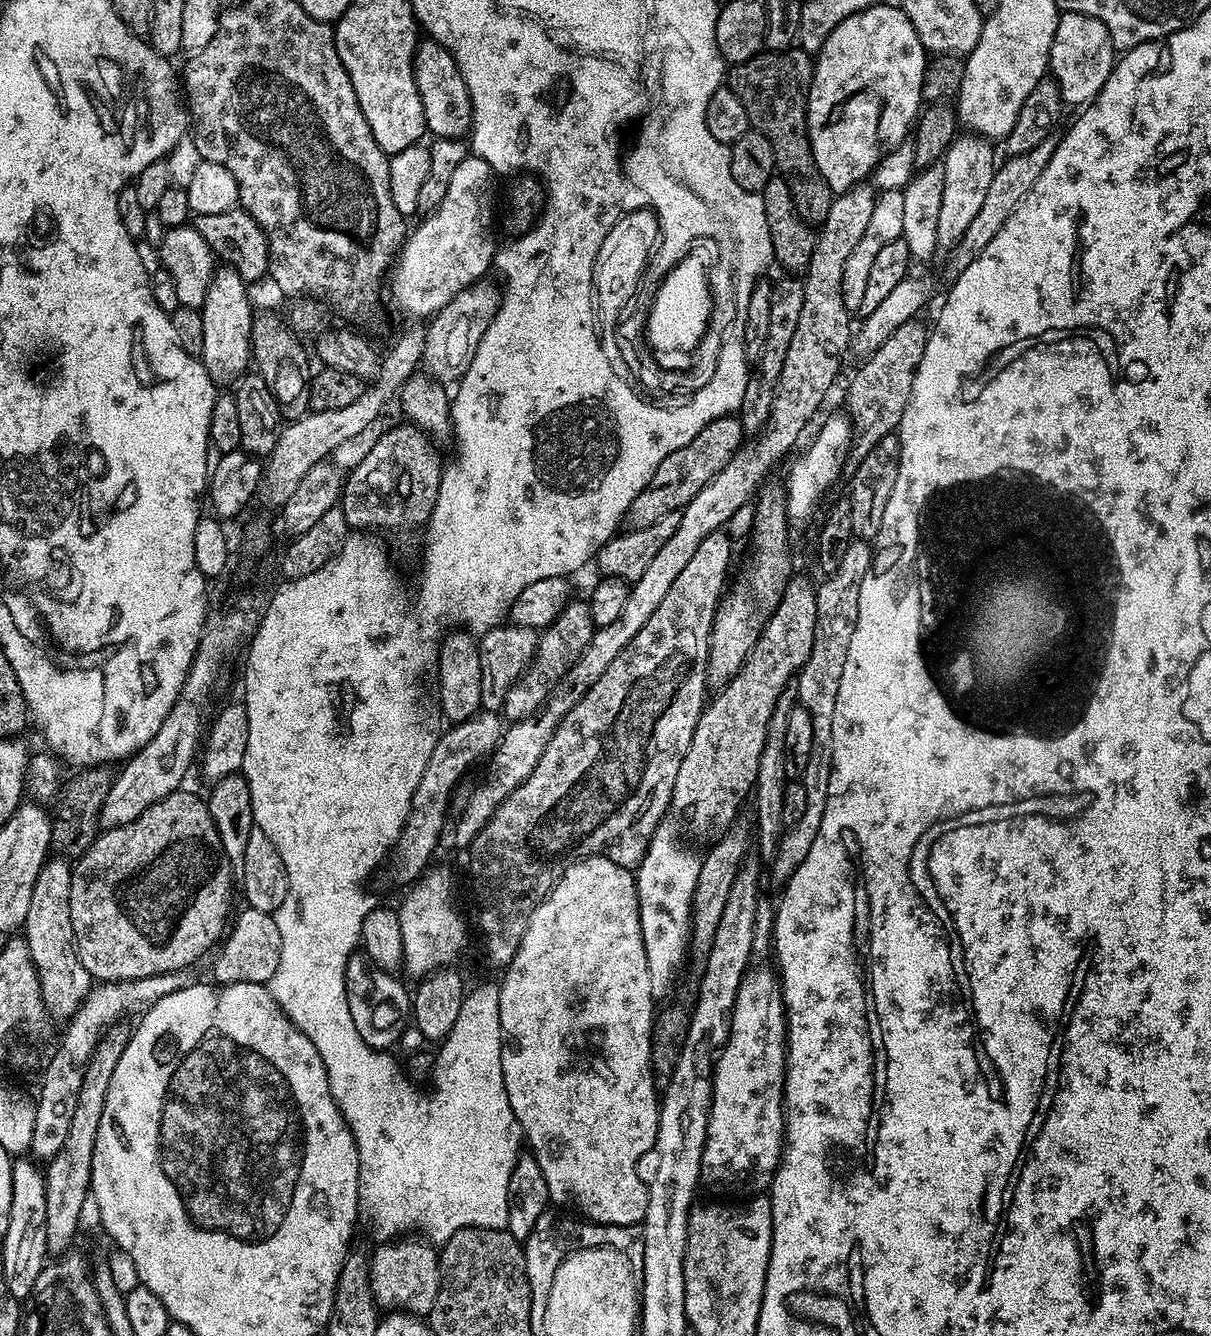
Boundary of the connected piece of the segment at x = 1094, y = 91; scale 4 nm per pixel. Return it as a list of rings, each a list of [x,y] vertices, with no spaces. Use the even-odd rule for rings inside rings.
[[[1061,11],[1059,13],[1048,63],[1051,75],[1055,77],[1060,87],[1060,96],[1065,105],[1084,106],[1095,100],[1106,78],[1111,74],[1114,49],[1108,42],[1104,42],[1100,48],[1100,36],[1102,40],[1102,25],[1098,22],[1098,18],[1090,18],[1086,14],[1077,12]]]

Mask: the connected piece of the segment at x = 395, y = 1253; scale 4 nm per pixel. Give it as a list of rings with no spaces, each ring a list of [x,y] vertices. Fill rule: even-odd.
[[[397,1238],[375,1246],[377,1248],[368,1260],[368,1270],[376,1304],[384,1310],[411,1312],[413,1316],[427,1317],[440,1289],[440,1258],[437,1249],[420,1238]]]

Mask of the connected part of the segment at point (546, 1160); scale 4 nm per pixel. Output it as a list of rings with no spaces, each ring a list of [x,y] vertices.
[[[585,856],[583,860],[575,860],[563,874],[560,875],[560,880],[552,888],[551,894],[544,899],[534,910],[534,914],[530,914],[526,930],[520,939],[518,946],[518,954],[514,954],[514,958],[503,969],[504,980],[499,981],[500,985],[500,1031],[502,1033],[502,1078],[506,1082],[506,1094],[510,1098],[510,1110],[514,1110],[516,1120],[520,1124],[520,1130],[523,1139],[526,1141],[527,1147],[533,1156],[536,1157],[538,1166],[541,1167],[542,1174],[545,1175],[546,1186],[549,1187],[549,1201],[553,1205],[565,1204],[568,1208],[577,1208],[581,1217],[587,1218],[589,1221],[598,1224],[617,1224],[618,1226],[626,1226],[627,1224],[640,1224],[644,1219],[648,1200],[648,1187],[646,1180],[640,1177],[640,1172],[636,1167],[640,1164],[640,1159],[647,1152],[651,1153],[656,1146],[656,1135],[659,1130],[659,1114],[660,1103],[658,1099],[658,1087],[654,1079],[653,1062],[652,1062],[652,1047],[654,1039],[654,1012],[652,1016],[652,984],[654,985],[654,977],[648,963],[646,962],[646,950],[642,942],[642,930],[640,929],[640,902],[636,893],[636,877],[627,868],[614,863],[612,860],[607,860],[605,856]]]

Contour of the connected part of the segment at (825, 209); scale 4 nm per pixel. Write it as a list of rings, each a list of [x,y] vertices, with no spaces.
[[[793,46],[785,52],[765,50],[746,62],[731,65],[726,76],[726,84],[734,90],[734,94],[738,94],[738,98],[742,98],[742,106],[746,106],[749,125],[766,136],[770,146],[774,146],[776,172],[786,182],[786,186],[790,186],[791,192],[797,192],[794,206],[802,208],[806,223],[819,226],[830,212],[834,193],[830,190],[826,178],[822,178],[822,170],[818,170],[818,162],[814,162],[812,143],[808,137],[808,88],[812,84],[814,60],[811,55],[808,57],[798,49],[799,47]]]

